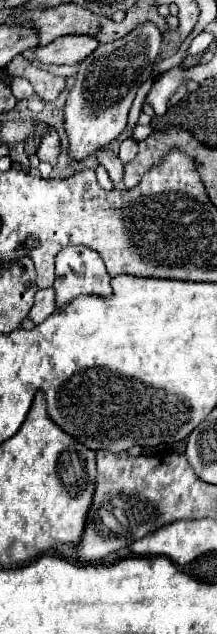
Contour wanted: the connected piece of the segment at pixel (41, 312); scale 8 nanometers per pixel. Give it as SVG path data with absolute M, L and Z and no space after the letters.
M53 288L39 289L39 292L35 294L35 304L29 312L29 318L33 318L35 324L43 322L47 316L51 316L55 312L55 292Z

